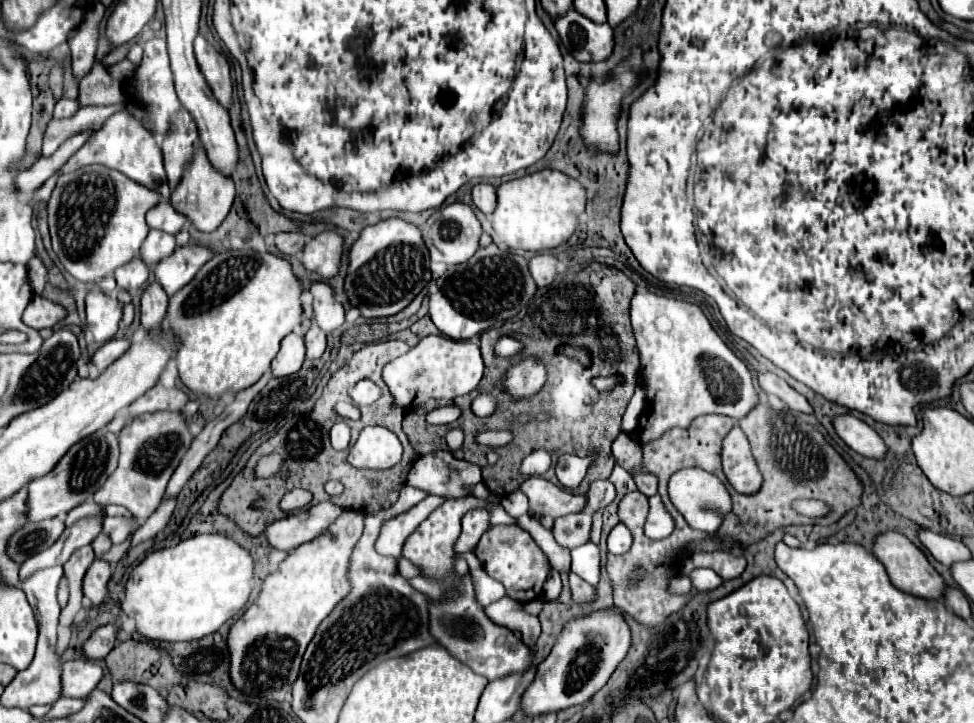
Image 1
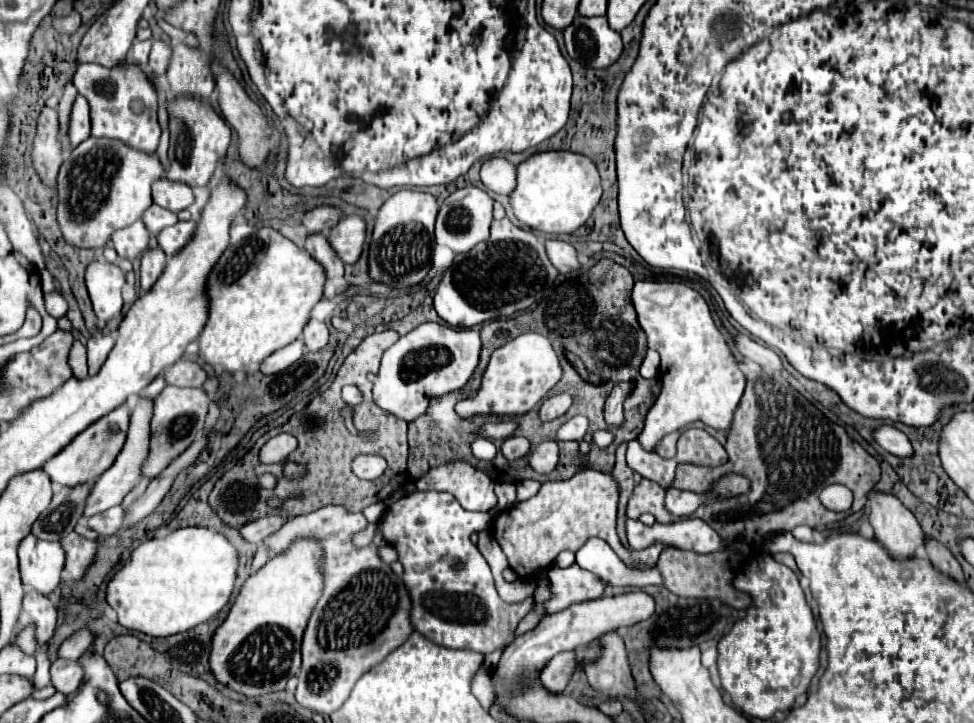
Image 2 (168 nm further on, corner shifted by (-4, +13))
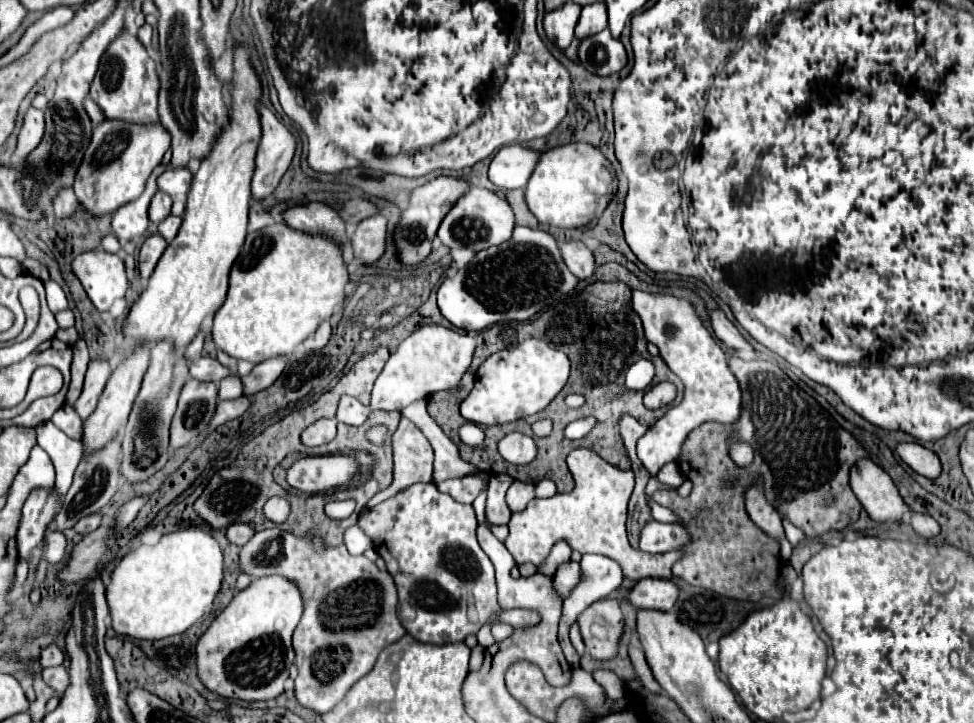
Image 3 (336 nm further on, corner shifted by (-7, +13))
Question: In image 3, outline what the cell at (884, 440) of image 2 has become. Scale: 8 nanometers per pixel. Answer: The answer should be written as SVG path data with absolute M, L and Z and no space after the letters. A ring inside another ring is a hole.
M901 441L901 443L897 443L895 451L915 473L919 473L923 477L931 479L941 473L941 463L939 463L937 455L915 441Z

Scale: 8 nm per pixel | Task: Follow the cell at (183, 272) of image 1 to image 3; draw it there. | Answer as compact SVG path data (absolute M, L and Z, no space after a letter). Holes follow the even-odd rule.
M169 215L169 219L165 219L165 221L161 221L161 223L159 223L159 235L161 235L165 241L171 241L171 239L179 233L181 223L183 223L183 219L181 219L181 217Z

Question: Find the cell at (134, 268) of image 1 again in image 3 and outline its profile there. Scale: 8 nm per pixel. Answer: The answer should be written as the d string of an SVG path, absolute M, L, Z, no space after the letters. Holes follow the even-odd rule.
M158 165L155 170L153 170L153 175L149 177L149 183L147 183L145 193L143 193L139 199L135 199L133 203L121 207L121 211L117 211L117 215L113 215L113 233L115 233L115 237L117 237L121 243L127 243L127 241L133 241L133 239L145 235L145 231L147 231L147 227L149 227L147 207L149 207L151 197L153 197L155 191L157 191L155 179L165 170L165 165Z

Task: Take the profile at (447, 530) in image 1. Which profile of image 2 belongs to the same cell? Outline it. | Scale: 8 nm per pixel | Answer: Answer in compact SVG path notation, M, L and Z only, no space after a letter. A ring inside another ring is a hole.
M416 491L410 495L400 497L392 505L386 507L380 525L382 535L390 547L396 549L398 561L404 565L404 583L410 591L412 613L410 623L412 627L422 633L426 639L450 647L450 649L470 649L482 655L502 649L514 641L514 629L518 621L532 609L532 599L526 599L516 605L504 603L496 589L490 567L478 547L470 541L470 535L478 529L486 529L490 523L488 513L470 513L460 507L460 503L450 493L430 493L430 491Z

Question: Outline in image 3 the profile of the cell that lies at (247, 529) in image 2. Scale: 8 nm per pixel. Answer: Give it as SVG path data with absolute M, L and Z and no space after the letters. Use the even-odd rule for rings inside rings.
M237 523L237 525L227 527L227 537L235 545L245 545L253 535L255 535L255 527L251 527L247 523Z

